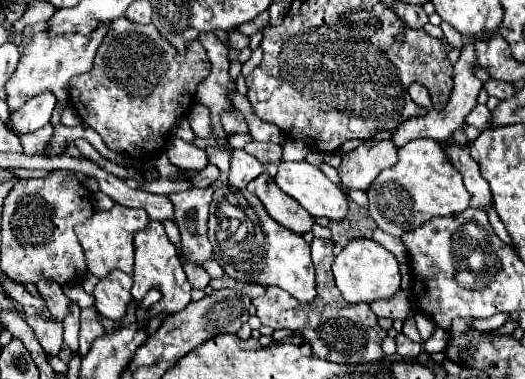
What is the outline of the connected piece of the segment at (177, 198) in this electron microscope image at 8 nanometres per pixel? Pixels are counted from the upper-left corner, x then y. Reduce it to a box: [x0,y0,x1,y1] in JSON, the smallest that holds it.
[169,189,213,263]

